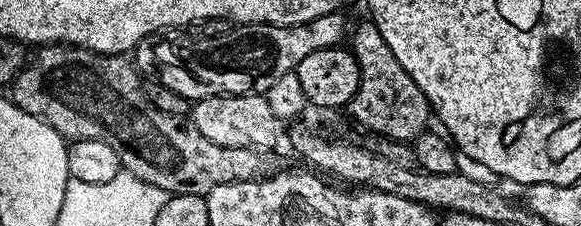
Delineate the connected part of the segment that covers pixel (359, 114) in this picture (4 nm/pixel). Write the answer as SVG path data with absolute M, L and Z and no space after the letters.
M363 19L355 29L353 26L348 37L348 48L354 54L362 76L360 87L350 100L348 112L364 128L379 133L377 136L382 139L410 143L415 137L427 132L431 128L430 121L432 122L430 100L424 91L420 91L420 87L416 87L412 75L400 67L396 55L392 55L388 43L384 43L384 35L380 35L373 21Z

